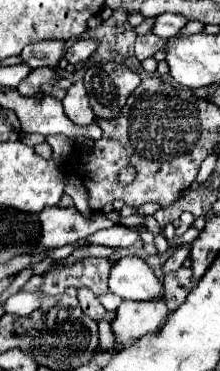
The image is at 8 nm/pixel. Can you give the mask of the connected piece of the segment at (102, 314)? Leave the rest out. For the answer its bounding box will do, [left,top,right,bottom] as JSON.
[79,289,115,321]

